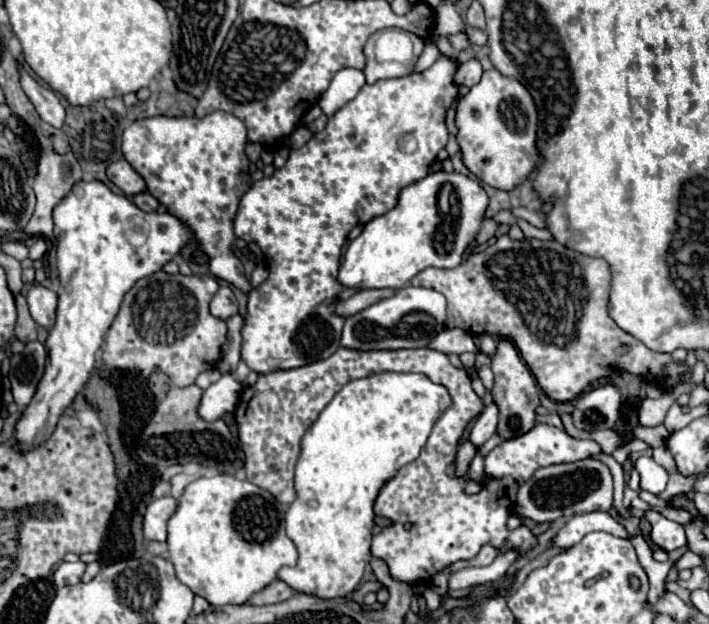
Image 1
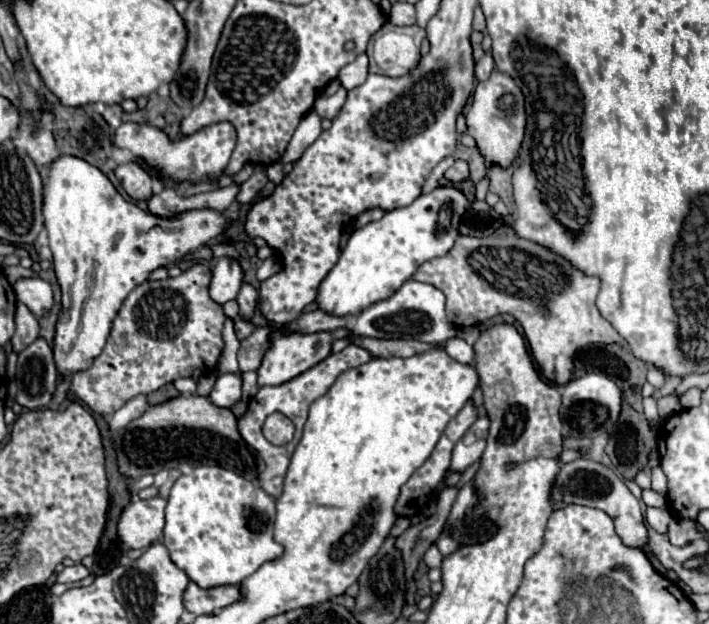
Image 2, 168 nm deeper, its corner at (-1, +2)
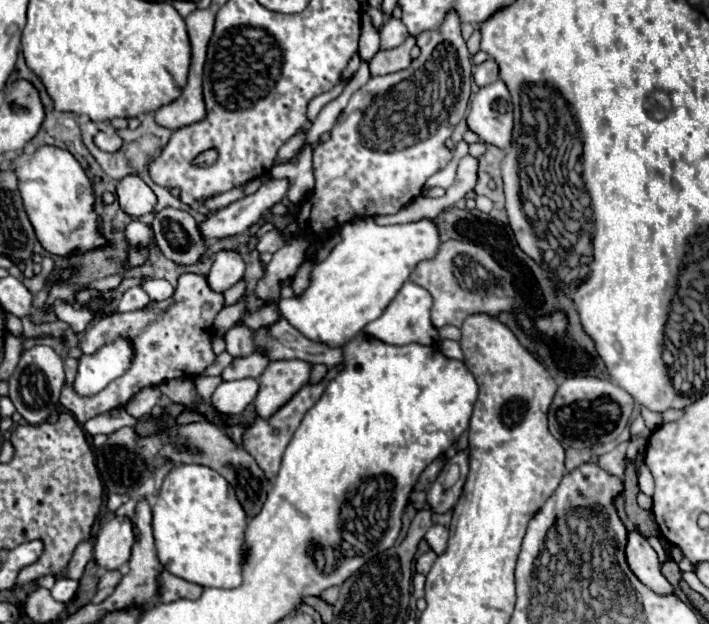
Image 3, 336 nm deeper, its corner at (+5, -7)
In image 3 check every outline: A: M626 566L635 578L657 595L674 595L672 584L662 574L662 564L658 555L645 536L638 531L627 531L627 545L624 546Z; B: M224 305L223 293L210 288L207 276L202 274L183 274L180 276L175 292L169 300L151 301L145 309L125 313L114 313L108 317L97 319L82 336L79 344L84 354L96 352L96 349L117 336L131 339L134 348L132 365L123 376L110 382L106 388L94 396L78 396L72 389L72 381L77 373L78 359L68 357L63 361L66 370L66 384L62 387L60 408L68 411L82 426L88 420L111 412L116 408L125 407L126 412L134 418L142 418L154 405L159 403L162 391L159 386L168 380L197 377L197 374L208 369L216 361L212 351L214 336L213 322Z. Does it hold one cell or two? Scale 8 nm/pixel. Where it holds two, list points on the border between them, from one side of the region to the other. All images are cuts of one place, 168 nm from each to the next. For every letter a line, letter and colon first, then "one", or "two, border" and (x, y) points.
A: one
B: two, border (158, 387), (155, 385), (144, 387), (125, 404), (125, 407)

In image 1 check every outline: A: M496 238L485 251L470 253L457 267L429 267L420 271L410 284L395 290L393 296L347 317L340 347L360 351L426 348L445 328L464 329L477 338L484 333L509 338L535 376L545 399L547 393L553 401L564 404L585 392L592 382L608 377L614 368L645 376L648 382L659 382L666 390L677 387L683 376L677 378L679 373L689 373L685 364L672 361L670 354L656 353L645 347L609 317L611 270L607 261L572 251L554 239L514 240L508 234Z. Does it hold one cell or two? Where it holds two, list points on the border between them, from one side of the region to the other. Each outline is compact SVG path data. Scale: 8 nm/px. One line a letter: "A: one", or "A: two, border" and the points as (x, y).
A: two, border (410, 284), (434, 288), (444, 296), (444, 325), (446, 327)

